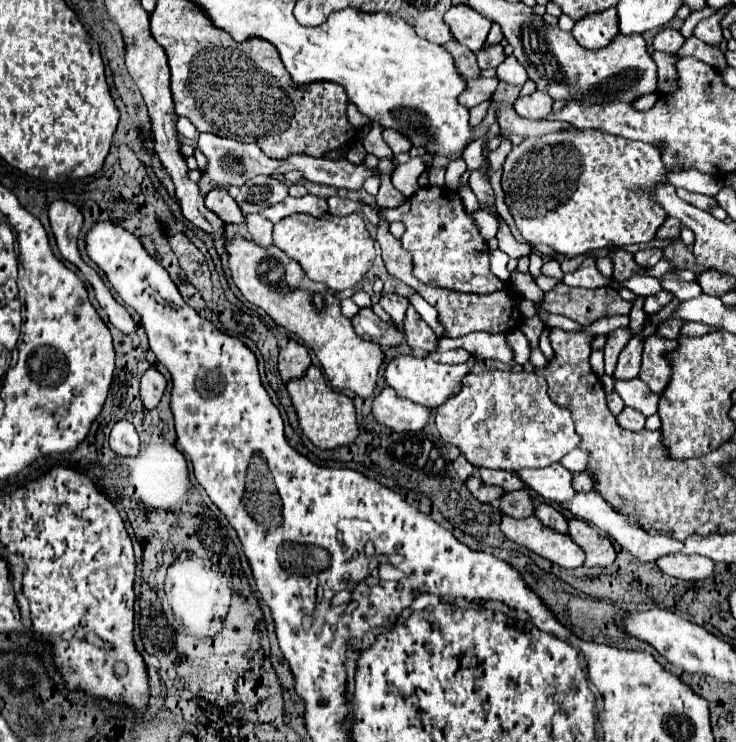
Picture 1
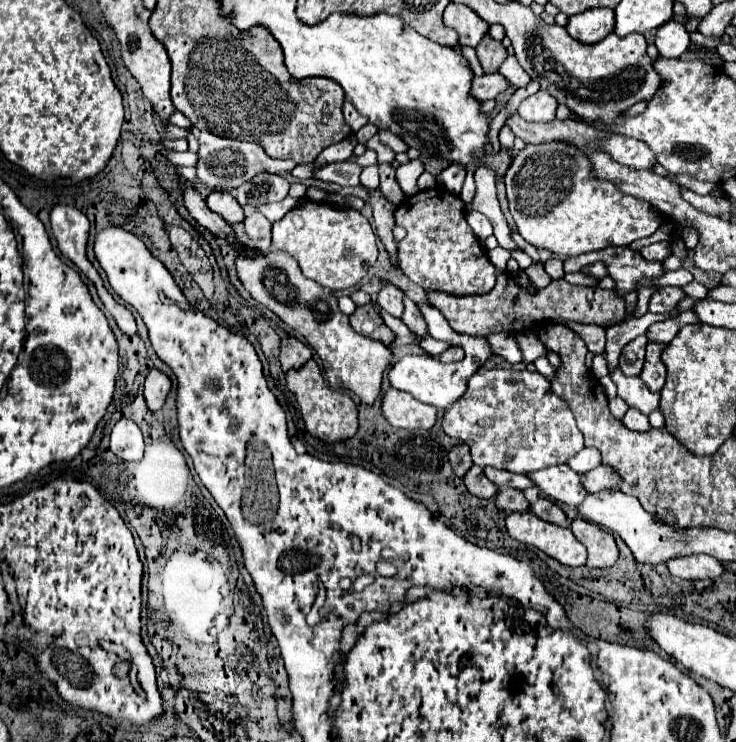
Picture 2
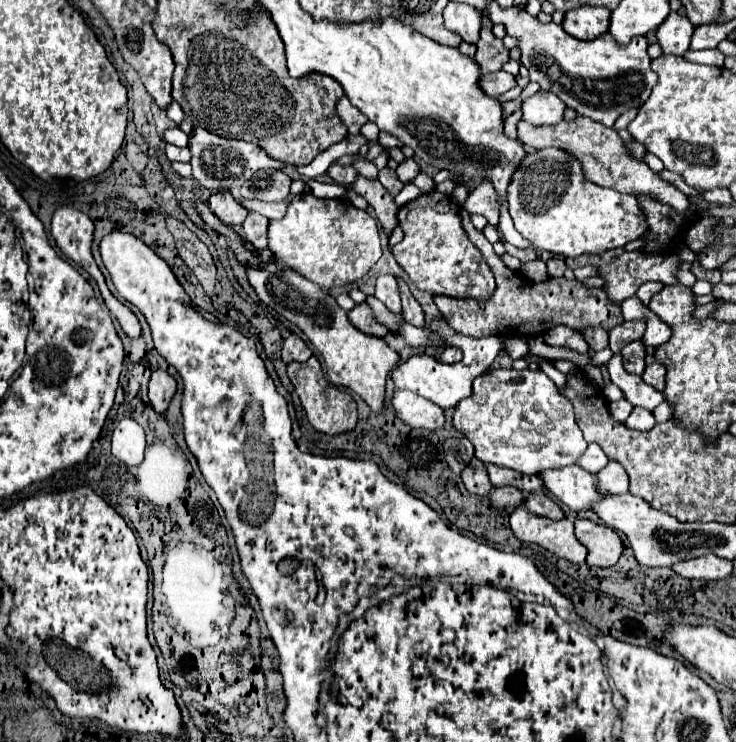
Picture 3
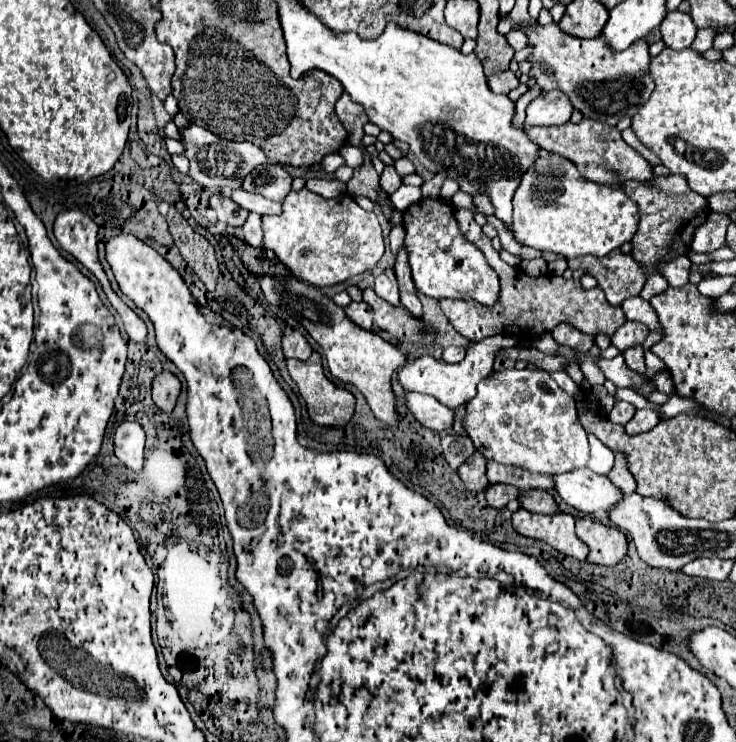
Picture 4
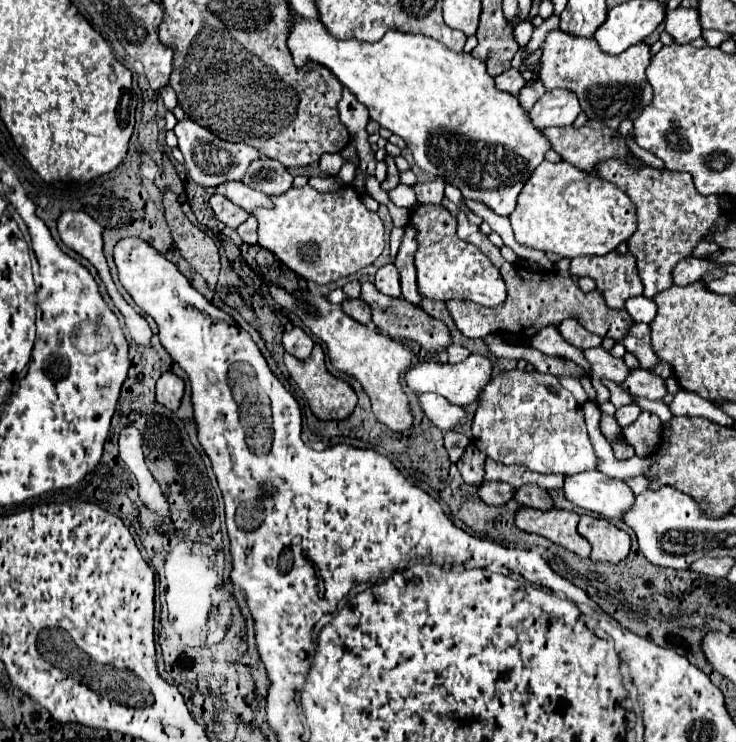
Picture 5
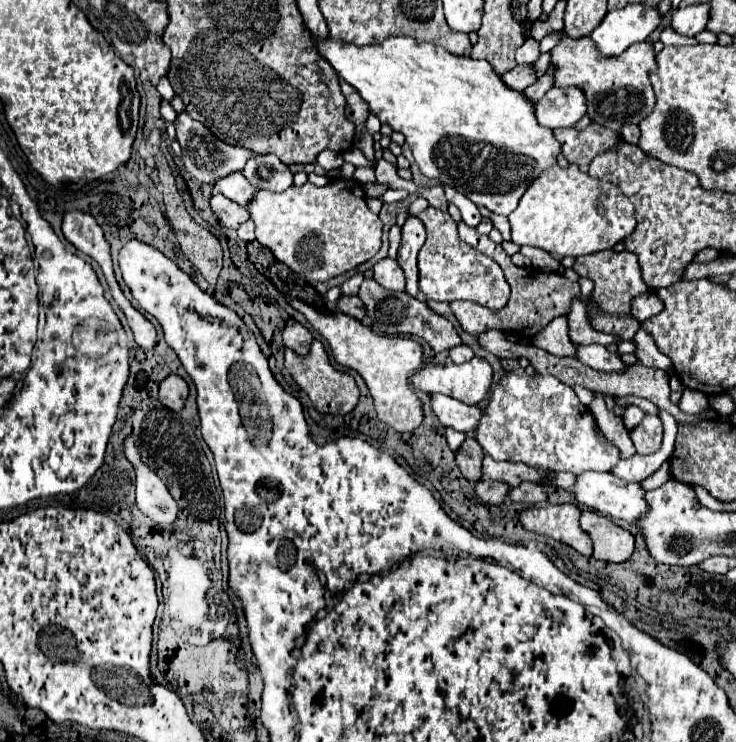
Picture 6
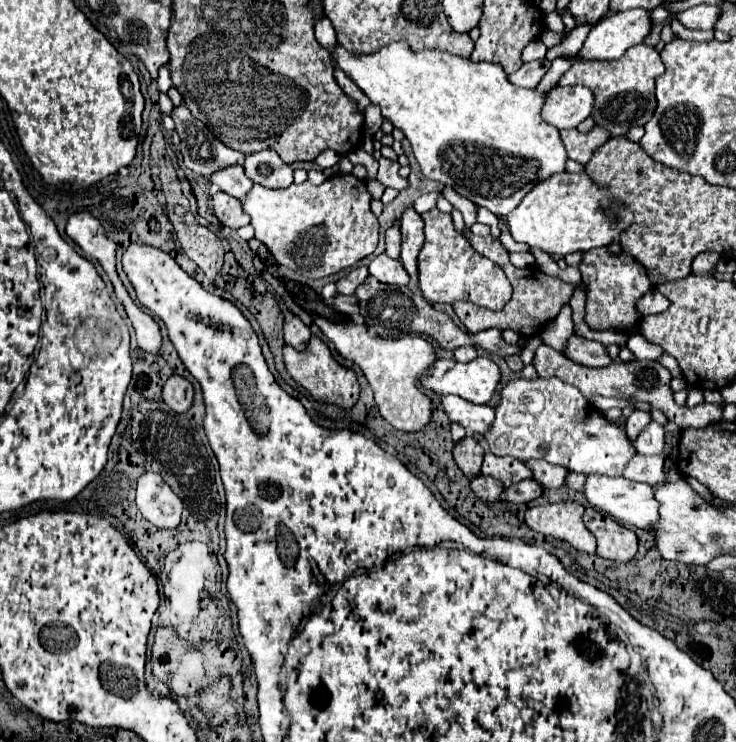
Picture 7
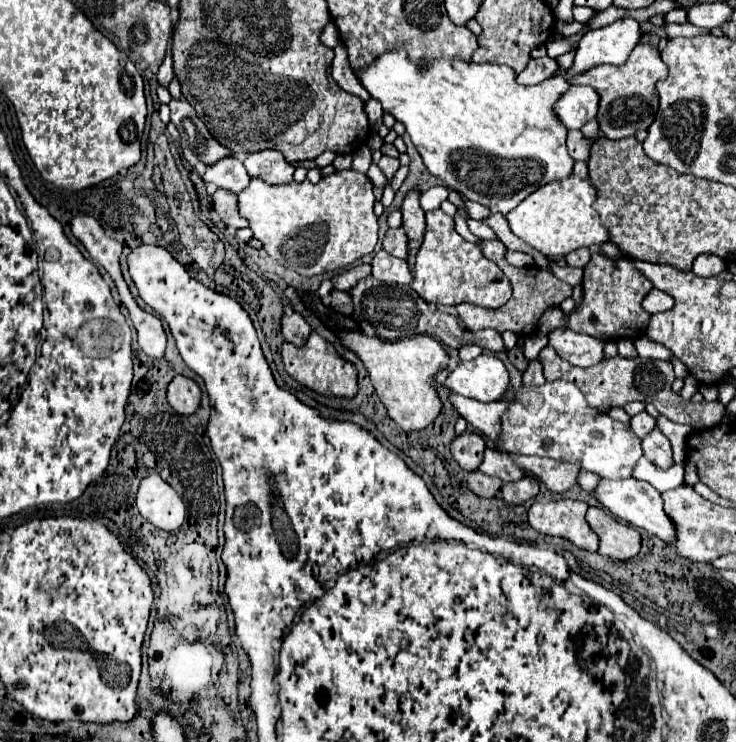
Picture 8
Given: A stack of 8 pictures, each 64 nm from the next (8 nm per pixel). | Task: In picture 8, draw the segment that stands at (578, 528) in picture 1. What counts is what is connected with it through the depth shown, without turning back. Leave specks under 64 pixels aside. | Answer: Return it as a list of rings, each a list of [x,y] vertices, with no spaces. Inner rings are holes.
[[[588,508],[586,522],[600,538],[598,552],[614,560],[630,560],[640,550],[640,534],[600,508]]]

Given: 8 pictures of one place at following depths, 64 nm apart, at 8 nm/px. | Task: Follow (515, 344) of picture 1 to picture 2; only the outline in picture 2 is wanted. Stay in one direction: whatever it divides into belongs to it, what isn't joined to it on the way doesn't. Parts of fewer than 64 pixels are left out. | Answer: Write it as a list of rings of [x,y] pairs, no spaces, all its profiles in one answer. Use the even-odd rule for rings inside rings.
[[[518,332],[514,334],[514,340],[522,352],[522,362],[528,364],[528,362],[534,362],[536,358],[540,356],[546,356],[546,348],[544,344],[540,342],[540,338],[532,332]]]

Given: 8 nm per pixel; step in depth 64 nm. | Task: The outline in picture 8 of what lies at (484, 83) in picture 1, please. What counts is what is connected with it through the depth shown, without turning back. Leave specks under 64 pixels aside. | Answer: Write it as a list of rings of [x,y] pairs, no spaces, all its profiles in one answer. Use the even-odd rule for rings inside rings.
[[[548,56],[538,58],[538,60],[530,60],[528,66],[516,76],[516,82],[518,82],[518,84],[524,84],[524,86],[540,84],[540,82],[546,80],[556,68],[558,68],[556,60],[552,60],[552,58],[548,58]]]

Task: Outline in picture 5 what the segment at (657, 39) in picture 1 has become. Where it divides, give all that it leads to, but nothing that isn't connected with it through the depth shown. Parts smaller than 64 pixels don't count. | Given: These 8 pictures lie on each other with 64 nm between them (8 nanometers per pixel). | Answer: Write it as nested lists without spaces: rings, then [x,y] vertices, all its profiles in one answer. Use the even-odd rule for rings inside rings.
[[[676,8],[674,12],[666,14],[666,28],[664,28],[676,44],[690,44],[702,34],[696,10],[690,8]]]

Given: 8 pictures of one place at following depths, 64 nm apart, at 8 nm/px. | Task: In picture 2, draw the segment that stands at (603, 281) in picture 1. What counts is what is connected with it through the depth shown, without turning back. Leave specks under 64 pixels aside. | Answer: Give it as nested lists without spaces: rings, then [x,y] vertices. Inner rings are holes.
[[[576,272],[576,274],[566,274],[564,276],[566,282],[570,284],[578,284],[578,286],[596,286],[598,284],[598,278],[586,274],[586,272]]]

